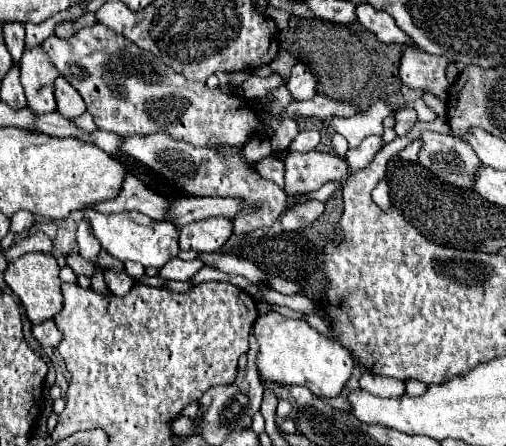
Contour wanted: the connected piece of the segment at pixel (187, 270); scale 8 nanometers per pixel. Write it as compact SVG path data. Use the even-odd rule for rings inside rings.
M173 258L173 262L167 262L161 270L159 270L159 278L167 278L167 280L187 280L191 276L195 276L195 272L199 272L203 268L203 262L197 258L197 260L191 260L191 262L185 262L185 260L179 260L179 258Z

